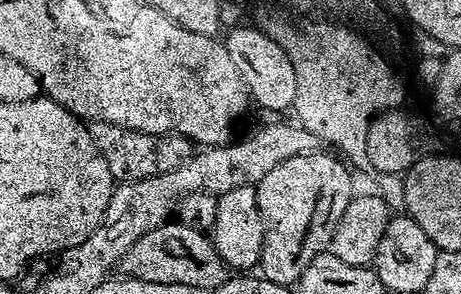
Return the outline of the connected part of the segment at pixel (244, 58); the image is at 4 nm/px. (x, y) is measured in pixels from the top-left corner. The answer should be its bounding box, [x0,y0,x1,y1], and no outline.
[223,24,297,110]

